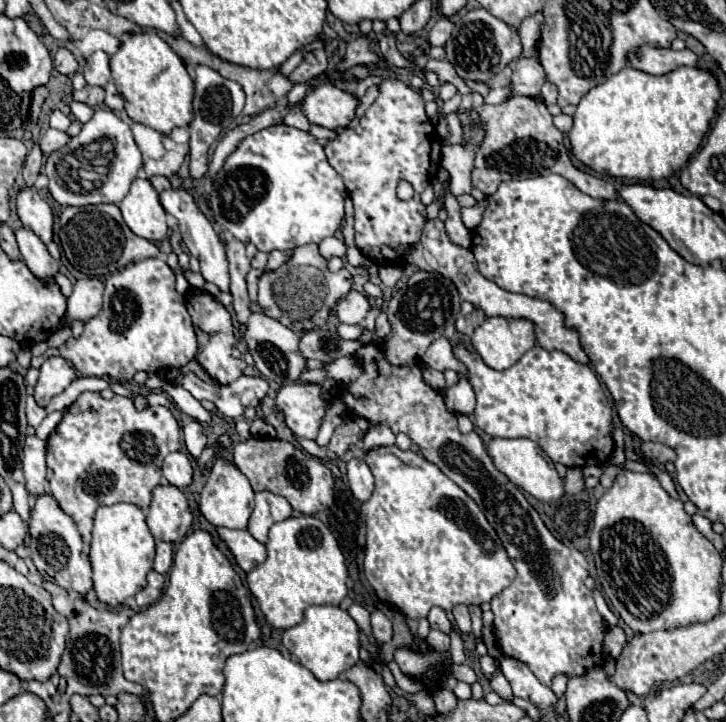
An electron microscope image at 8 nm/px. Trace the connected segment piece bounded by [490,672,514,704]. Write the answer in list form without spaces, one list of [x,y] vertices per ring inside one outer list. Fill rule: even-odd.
[[[496,672],[492,678],[490,678],[490,688],[504,700],[504,702],[512,702],[514,700],[514,694],[512,694],[512,688],[510,688],[510,684],[508,684],[508,680],[500,674],[500,672]]]

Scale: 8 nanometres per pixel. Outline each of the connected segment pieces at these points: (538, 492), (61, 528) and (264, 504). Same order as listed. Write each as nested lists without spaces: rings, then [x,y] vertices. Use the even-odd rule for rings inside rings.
[[[494,438],[488,444],[488,452],[490,452],[496,468],[502,474],[506,474],[512,484],[516,484],[518,488],[526,490],[534,498],[550,502],[550,500],[558,500],[558,498],[564,496],[564,478],[558,476],[554,464],[548,460],[544,450],[536,442],[532,442],[528,438],[516,438],[516,440]]]
[[[52,494],[36,496],[36,504],[30,512],[30,552],[34,566],[42,576],[52,580],[54,584],[74,590],[78,594],[86,594],[92,588],[92,566],[88,554],[84,554],[82,538],[76,530],[74,520],[60,508],[58,500]],[[66,560],[66,564],[64,564]]]
[[[258,492],[256,494],[256,506],[250,516],[248,532],[258,540],[266,542],[268,540],[268,530],[272,524],[286,520],[292,516],[292,506],[288,504],[286,498],[272,494],[272,492]]]

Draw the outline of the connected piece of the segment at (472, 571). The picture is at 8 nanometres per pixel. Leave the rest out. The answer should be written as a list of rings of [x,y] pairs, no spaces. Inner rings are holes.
[[[388,446],[368,450],[366,456],[364,456],[364,460],[366,460],[366,464],[370,466],[370,470],[372,470],[374,478],[376,478],[374,494],[370,496],[368,502],[362,504],[362,520],[364,520],[364,524],[366,524],[364,574],[366,574],[368,582],[370,582],[370,586],[374,588],[376,596],[378,596],[382,602],[392,604],[392,606],[400,608],[408,618],[418,620],[418,618],[426,618],[428,612],[430,612],[430,608],[434,608],[434,606],[438,606],[438,608],[442,608],[442,610],[452,610],[456,604],[466,604],[466,606],[470,606],[470,604],[490,602],[496,594],[500,594],[500,592],[514,580],[516,570],[514,570],[510,558],[506,556],[506,550],[504,550],[504,546],[500,544],[500,540],[498,540],[494,528],[488,524],[484,512],[478,508],[478,504],[476,504],[460,486],[456,486],[448,476],[444,476],[444,472],[440,472],[440,468],[436,468],[436,464],[432,464],[432,462],[428,462],[428,460],[416,456],[416,454],[410,454],[410,452],[406,452],[406,462],[404,462],[404,458],[400,458],[398,454],[390,452]]]

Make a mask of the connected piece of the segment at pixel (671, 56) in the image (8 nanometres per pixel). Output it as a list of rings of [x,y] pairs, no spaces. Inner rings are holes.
[[[640,48],[638,56],[630,56],[630,66],[654,76],[668,74],[680,66],[698,66],[698,56],[692,50],[670,50],[670,48]]]

